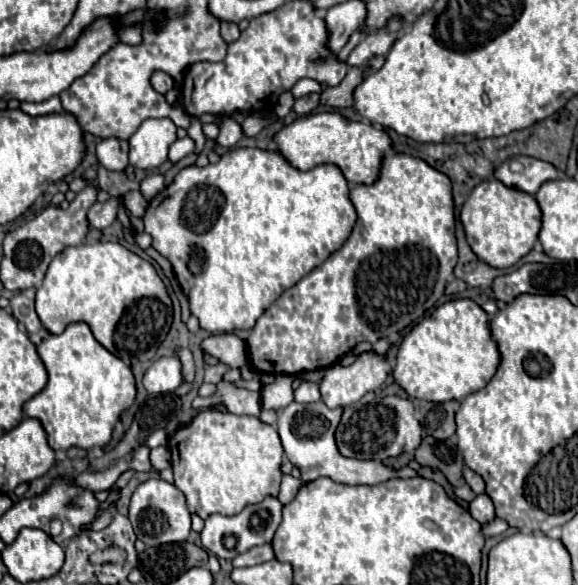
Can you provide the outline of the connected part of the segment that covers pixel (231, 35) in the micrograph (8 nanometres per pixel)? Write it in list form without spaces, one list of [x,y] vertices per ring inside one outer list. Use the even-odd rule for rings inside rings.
[[[223,21],[221,23],[221,37],[227,41],[227,43],[233,43],[239,39],[239,27],[235,23],[227,23]]]

